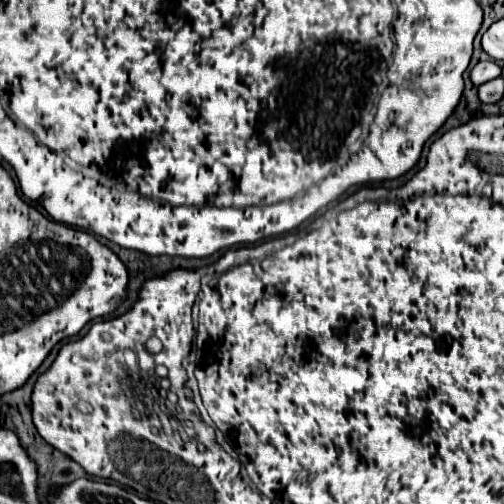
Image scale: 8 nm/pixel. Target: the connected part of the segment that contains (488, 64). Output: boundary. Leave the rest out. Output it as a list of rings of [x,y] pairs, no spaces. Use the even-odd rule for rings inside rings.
[[[480,61],[472,71],[470,71],[470,81],[478,87],[490,79],[500,77],[500,67],[494,61]]]

